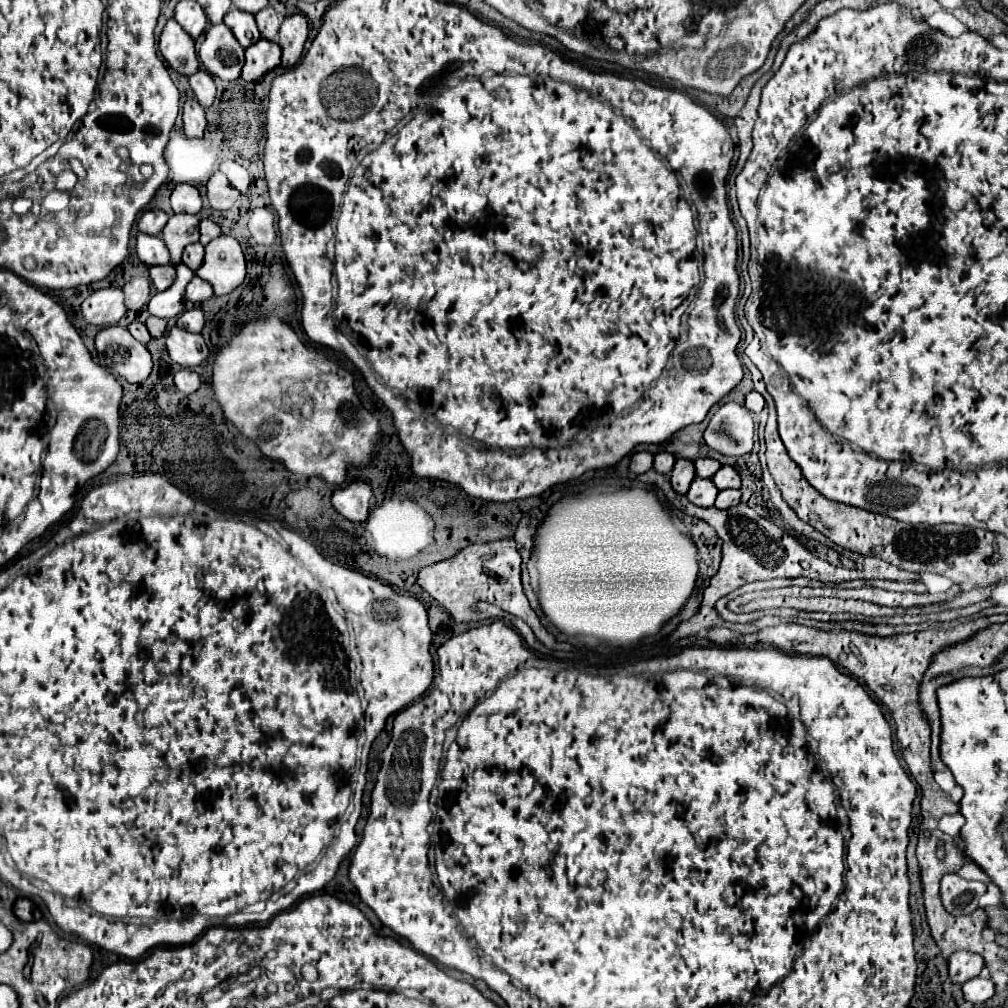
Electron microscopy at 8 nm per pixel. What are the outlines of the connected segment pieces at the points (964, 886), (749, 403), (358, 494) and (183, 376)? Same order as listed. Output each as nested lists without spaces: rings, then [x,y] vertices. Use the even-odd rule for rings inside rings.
[[[944,875],[940,881],[940,899],[950,915],[968,915],[978,907],[978,897],[986,893],[986,885],[966,881],[958,875]]]
[[[750,391],[746,395],[746,409],[752,413],[760,413],[764,409],[764,397],[758,391]]]
[[[362,479],[350,481],[346,487],[338,487],[332,493],[332,507],[346,519],[362,523],[368,519],[368,507],[372,499],[372,485]]]
[[[180,369],[174,375],[174,383],[176,383],[178,391],[182,391],[182,393],[194,393],[200,387],[200,377],[192,369]]]

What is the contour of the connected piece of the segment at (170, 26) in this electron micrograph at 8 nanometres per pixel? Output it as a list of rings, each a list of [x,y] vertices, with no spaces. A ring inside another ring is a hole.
[[[168,19],[160,35],[160,53],[170,63],[172,69],[184,75],[192,75],[198,71],[198,59],[192,37],[176,23],[176,19]]]

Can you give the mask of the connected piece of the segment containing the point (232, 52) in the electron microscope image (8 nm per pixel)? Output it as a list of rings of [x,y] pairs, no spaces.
[[[224,23],[210,25],[198,57],[206,71],[222,81],[238,79],[244,65],[244,49],[236,43],[236,37]]]

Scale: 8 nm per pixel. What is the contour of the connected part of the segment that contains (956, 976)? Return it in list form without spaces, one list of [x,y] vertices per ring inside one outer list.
[[[956,951],[948,959],[948,977],[952,983],[962,985],[968,979],[978,977],[982,967],[984,967],[984,961],[980,955],[970,951]]]

